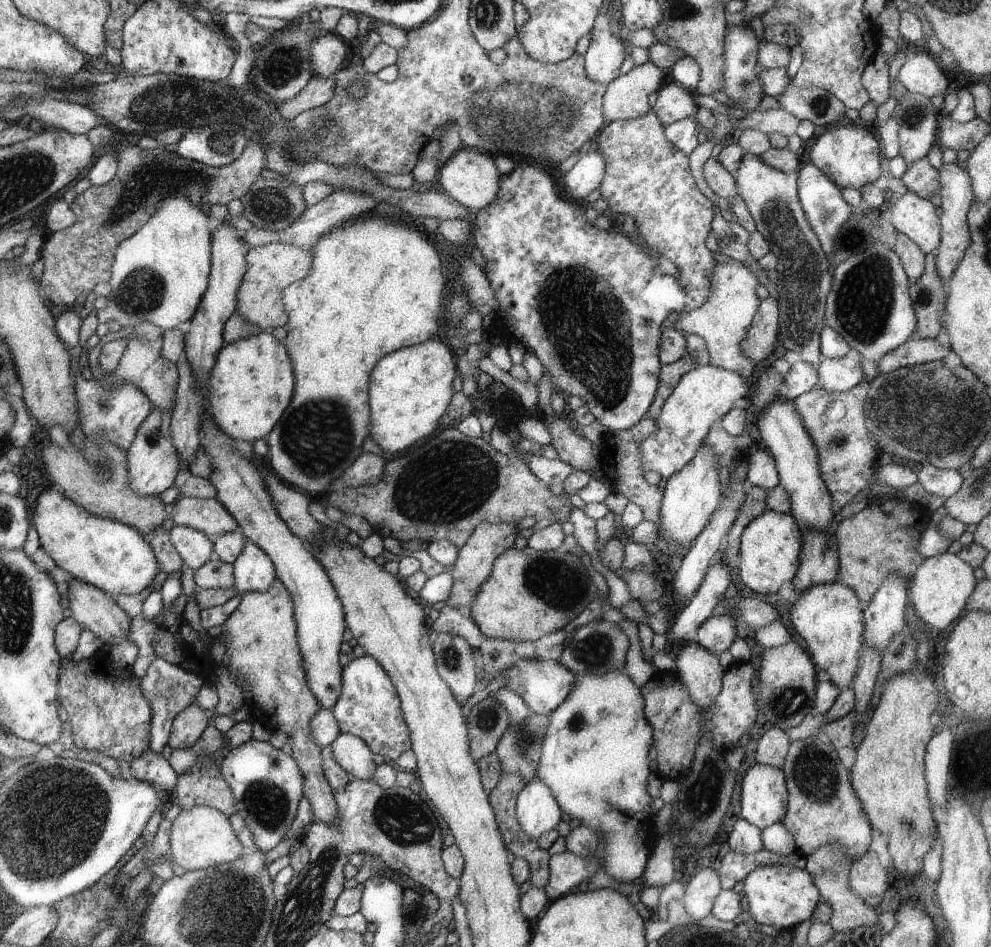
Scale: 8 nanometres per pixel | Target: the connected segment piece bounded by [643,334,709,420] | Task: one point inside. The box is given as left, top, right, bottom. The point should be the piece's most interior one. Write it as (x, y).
(696, 355)

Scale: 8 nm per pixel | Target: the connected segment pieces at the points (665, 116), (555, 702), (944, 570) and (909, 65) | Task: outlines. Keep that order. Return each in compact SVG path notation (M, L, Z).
M669 80L663 84L661 90L657 90L657 100L651 106L663 128L683 118L695 118L697 108L699 106L695 102L695 92L687 92L679 84L673 84Z
M519 660L511 666L507 666L505 670L497 672L497 678L505 678L505 688L513 690L529 708L529 712L535 714L543 714L549 716L557 706L561 706L561 702L565 700L565 696L571 692L573 686L573 674L569 670L565 670L563 664L553 662L553 660Z
M945 552L935 558L925 558L913 570L913 578L909 584L909 602L917 618L925 624L929 632L941 632L951 622L955 622L955 618L959 618L963 608L967 608L967 598L973 592L973 588L975 588L973 568L959 560L957 554Z
M911 48L905 64L897 72L897 82L903 84L905 92L913 92L925 98L943 96L949 80L941 72L937 60L925 48Z

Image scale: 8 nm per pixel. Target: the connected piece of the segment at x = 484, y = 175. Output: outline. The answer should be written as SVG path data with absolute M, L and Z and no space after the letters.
M465 146L455 150L451 158L437 168L437 178L445 196L449 196L453 202L461 204L469 212L489 206L497 198L497 192L499 192L499 172L495 170L491 156L477 152L473 148L465 148Z

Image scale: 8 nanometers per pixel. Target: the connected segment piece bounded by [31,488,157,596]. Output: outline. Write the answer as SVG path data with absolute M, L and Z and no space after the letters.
M47 488L37 496L31 522L39 536L41 556L53 560L69 576L109 596L133 596L153 584L157 564L149 542L137 528L109 518L97 518L55 488Z

